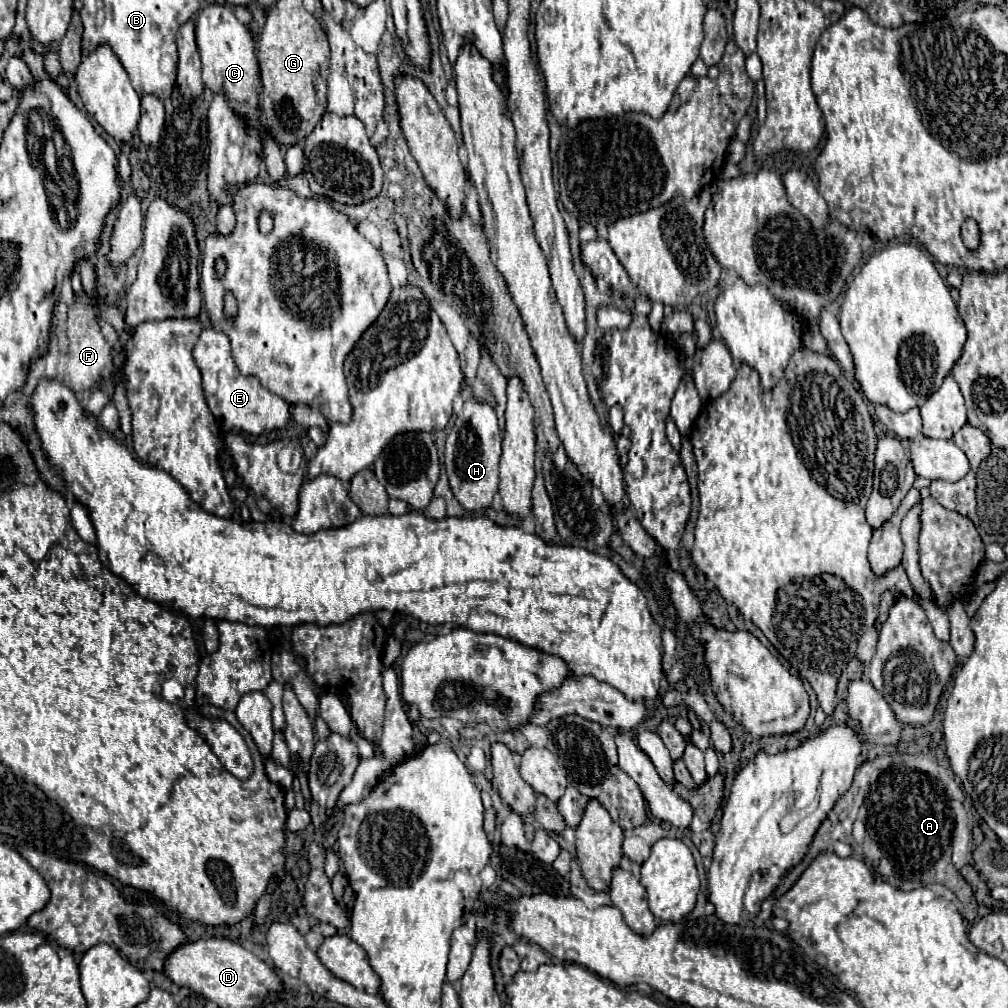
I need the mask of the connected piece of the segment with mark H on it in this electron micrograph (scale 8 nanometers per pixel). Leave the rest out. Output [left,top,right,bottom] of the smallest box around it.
[444,398,502,512]

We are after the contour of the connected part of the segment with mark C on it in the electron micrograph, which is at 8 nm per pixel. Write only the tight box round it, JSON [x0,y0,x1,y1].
[196,4,258,122]

